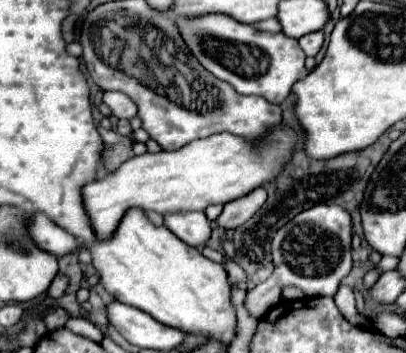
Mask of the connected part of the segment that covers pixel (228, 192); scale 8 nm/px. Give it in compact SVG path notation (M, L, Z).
M278 125L260 145L252 145L230 133L218 133L206 139L196 139L176 151L158 151L132 157L116 171L106 173L104 177L82 187L82 203L90 219L90 227L98 241L108 241L116 231L116 225L120 225L120 219L132 207L166 215L204 211L212 203L224 205L234 201L236 197L250 193L256 185L272 181L292 155L294 141L296 133Z

